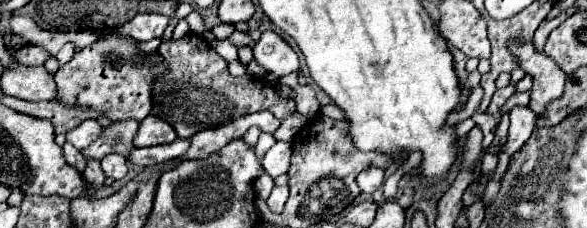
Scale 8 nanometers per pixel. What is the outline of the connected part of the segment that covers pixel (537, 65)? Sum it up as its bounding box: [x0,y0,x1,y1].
[511,42,567,112]

